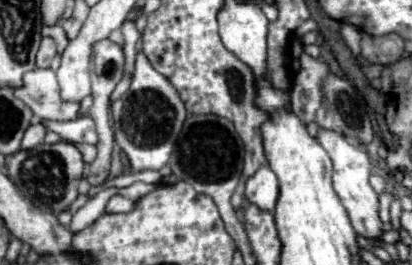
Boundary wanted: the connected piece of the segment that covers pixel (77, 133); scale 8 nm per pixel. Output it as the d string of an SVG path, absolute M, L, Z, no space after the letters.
M81 116L77 120L67 120L67 122L43 122L49 130L61 134L69 142L79 142L79 144L91 144L97 146L97 130L95 124L89 116Z

